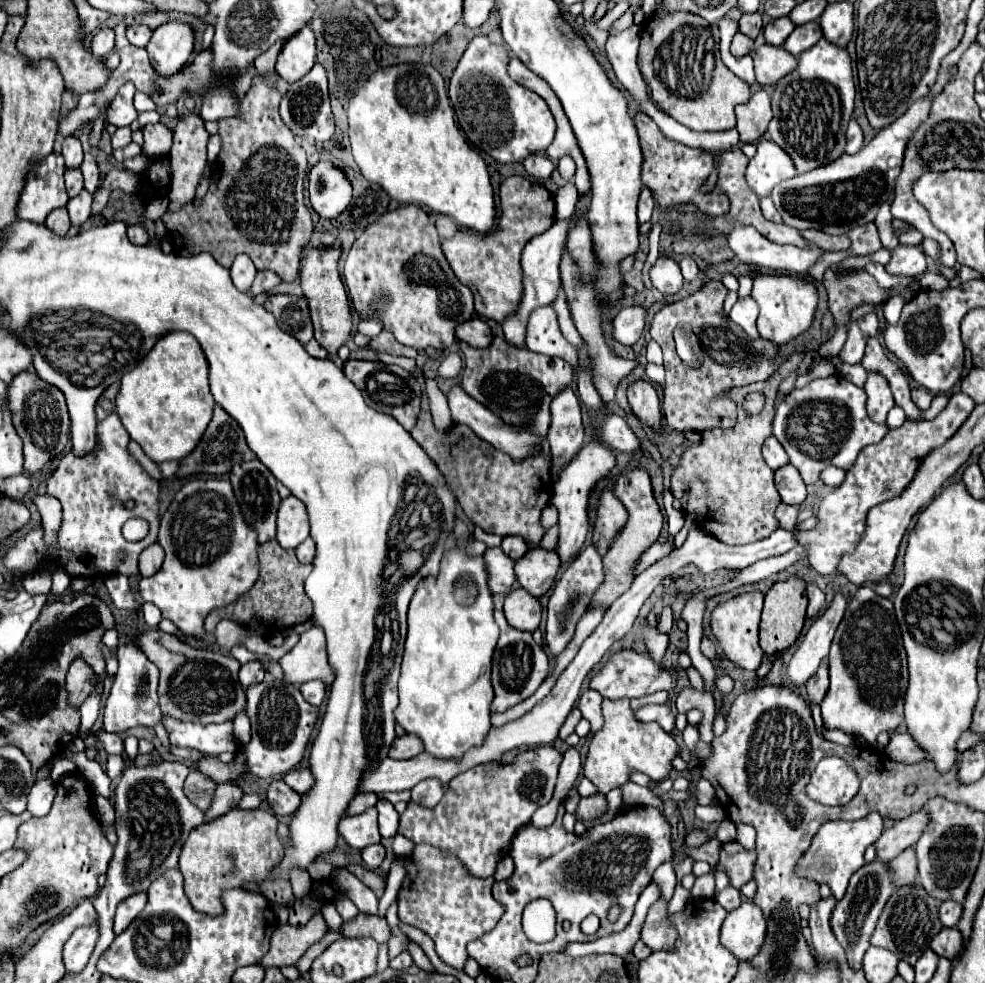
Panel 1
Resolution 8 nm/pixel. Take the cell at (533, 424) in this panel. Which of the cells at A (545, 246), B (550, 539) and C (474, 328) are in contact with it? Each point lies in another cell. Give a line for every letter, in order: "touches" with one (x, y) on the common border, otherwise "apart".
A: touches (513, 344)
B: apart
C: touches (478, 347)

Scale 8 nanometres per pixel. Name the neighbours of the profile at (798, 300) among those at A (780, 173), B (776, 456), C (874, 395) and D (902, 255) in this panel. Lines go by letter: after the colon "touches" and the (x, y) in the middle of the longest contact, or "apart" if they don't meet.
A: apart
B: apart
C: apart
D: apart

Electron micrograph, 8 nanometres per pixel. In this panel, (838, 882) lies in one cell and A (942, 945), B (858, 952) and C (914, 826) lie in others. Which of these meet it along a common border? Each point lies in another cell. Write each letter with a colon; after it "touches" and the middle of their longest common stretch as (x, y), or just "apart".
A: apart
B: touches (849, 880)
C: touches (879, 836)

